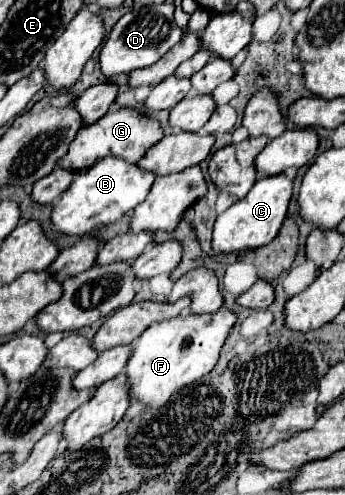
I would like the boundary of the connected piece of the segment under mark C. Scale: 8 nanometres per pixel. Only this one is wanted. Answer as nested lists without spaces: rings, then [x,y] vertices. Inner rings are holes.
[[[286,174],[256,180],[252,190],[242,200],[232,204],[226,212],[222,212],[216,218],[214,234],[212,234],[212,250],[216,254],[242,252],[242,250],[246,252],[270,244],[270,240],[274,240],[274,236],[278,234],[284,222],[290,198],[292,198],[292,180]]]

